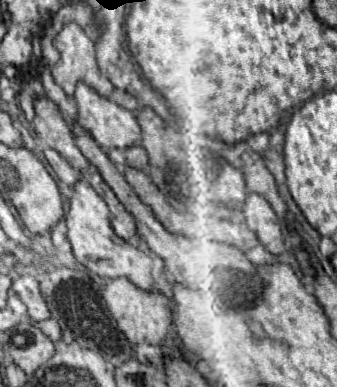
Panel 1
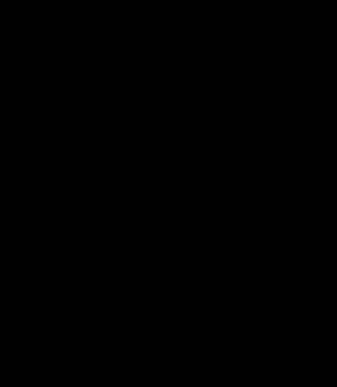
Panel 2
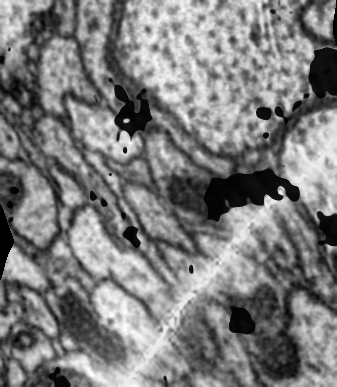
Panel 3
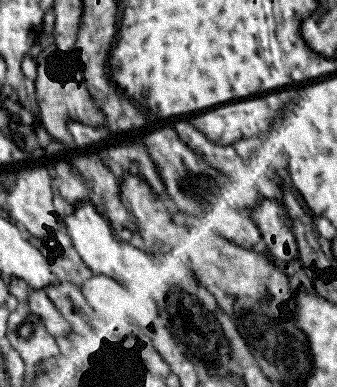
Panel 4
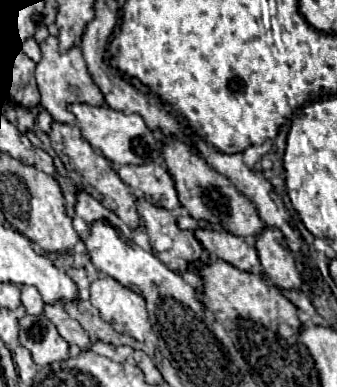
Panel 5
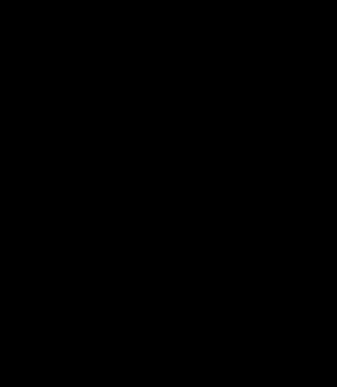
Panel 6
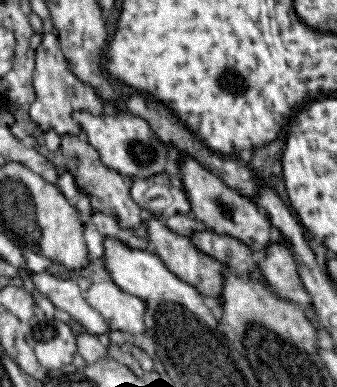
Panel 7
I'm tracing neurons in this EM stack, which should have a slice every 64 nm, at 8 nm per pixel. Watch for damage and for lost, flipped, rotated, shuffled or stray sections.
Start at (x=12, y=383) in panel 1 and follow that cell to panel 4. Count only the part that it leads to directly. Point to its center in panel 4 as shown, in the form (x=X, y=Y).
(x=16, y=368)

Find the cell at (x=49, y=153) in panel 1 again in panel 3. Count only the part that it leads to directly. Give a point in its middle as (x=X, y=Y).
(x=72, y=196)

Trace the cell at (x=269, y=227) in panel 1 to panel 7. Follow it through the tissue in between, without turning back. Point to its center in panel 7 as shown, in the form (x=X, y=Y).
(x=281, y=270)

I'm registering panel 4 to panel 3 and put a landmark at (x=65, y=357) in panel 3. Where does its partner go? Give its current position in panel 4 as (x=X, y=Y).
(x=64, y=351)

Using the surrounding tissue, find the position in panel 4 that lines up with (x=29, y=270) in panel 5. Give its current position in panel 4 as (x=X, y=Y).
(x=19, y=261)

